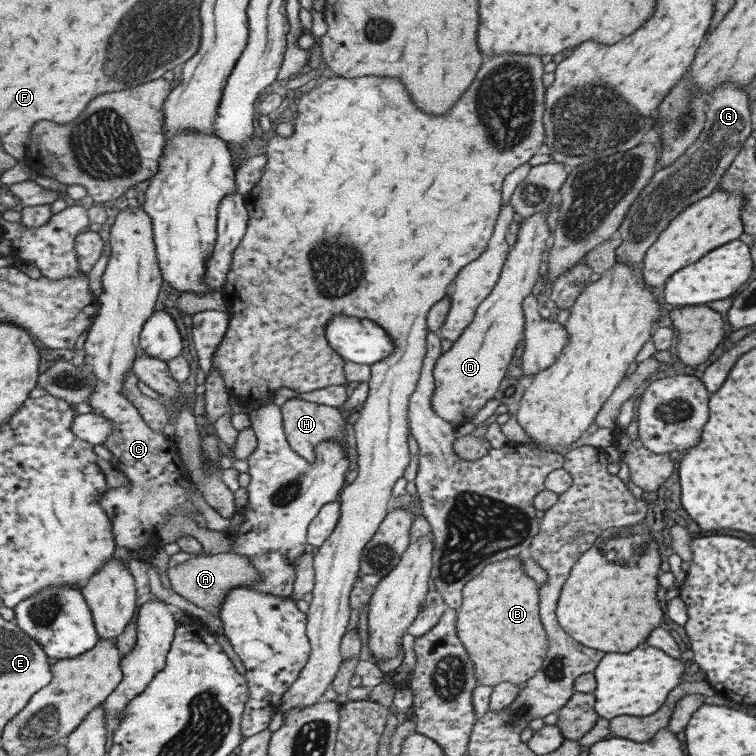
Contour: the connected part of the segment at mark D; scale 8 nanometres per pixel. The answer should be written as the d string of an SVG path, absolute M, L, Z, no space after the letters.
M548 208L523 219L516 235L516 244L508 253L492 292L478 305L475 317L458 340L436 361L432 408L452 426L469 422L488 400L494 398L506 377L514 351L525 332L523 305L541 276L543 254L552 243L551 219Z

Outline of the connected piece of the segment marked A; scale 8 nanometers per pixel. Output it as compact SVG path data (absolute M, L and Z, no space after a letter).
M220 553L201 557L192 557L167 570L172 591L194 603L206 612L219 617L222 597L234 587L256 583L261 578L259 570L247 556L236 553Z

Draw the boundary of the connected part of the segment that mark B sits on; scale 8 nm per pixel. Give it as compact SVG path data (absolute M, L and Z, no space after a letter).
M517 556L486 565L462 590L457 637L474 665L478 685L522 684L532 678L548 654L548 639L538 616L538 584L528 580Z

